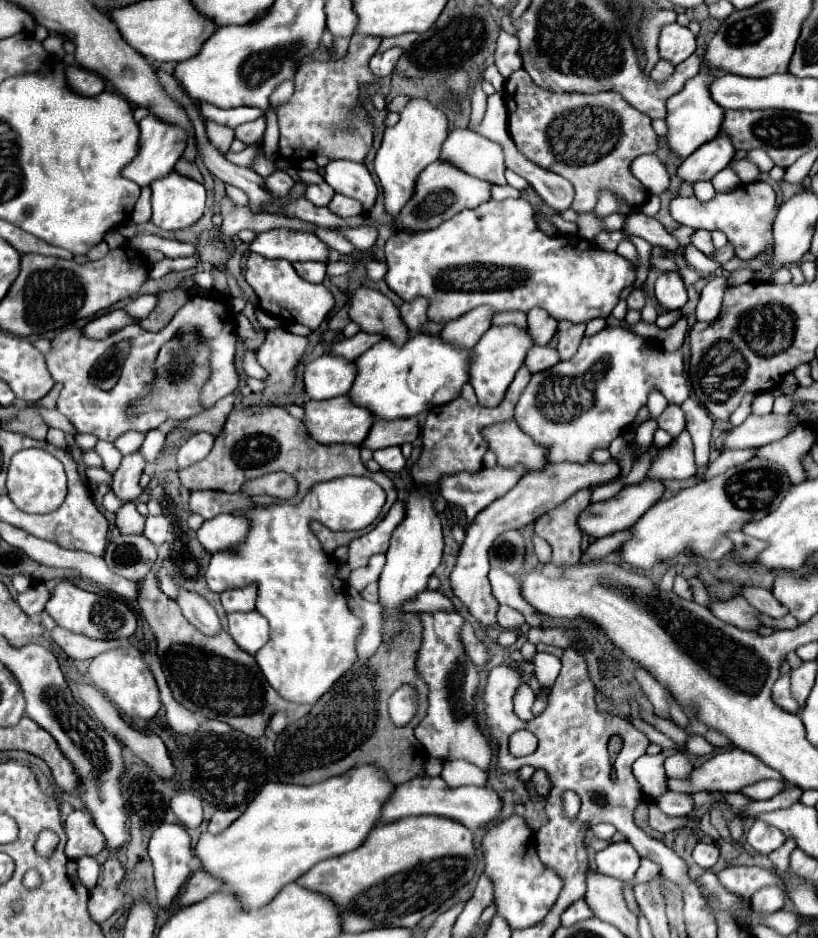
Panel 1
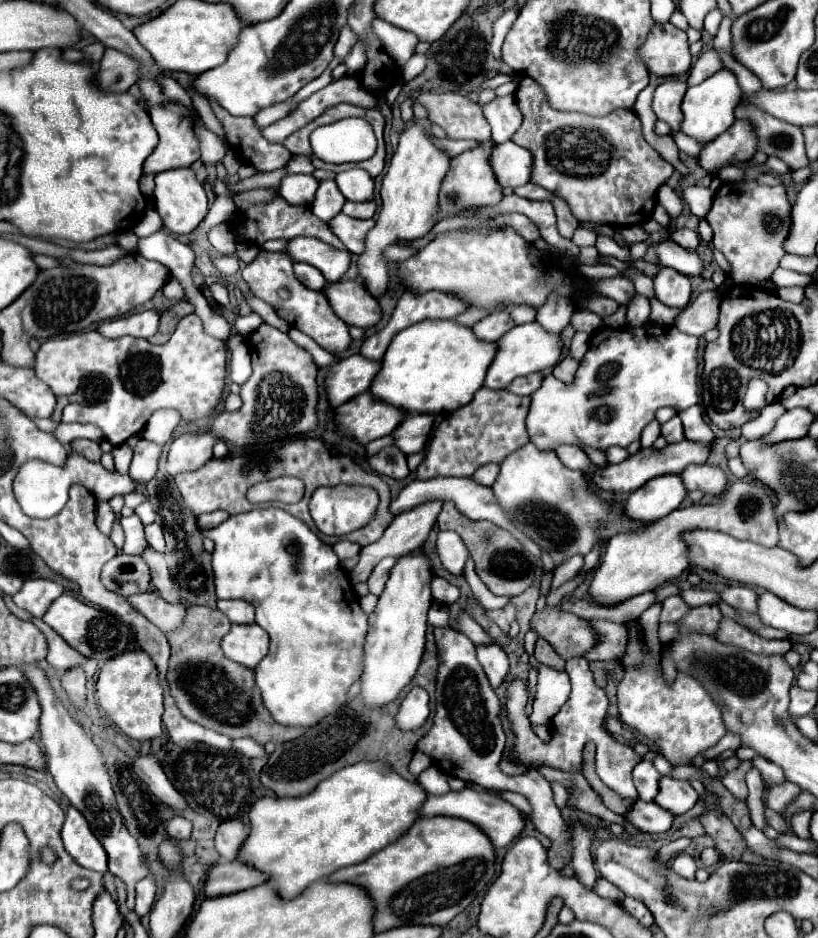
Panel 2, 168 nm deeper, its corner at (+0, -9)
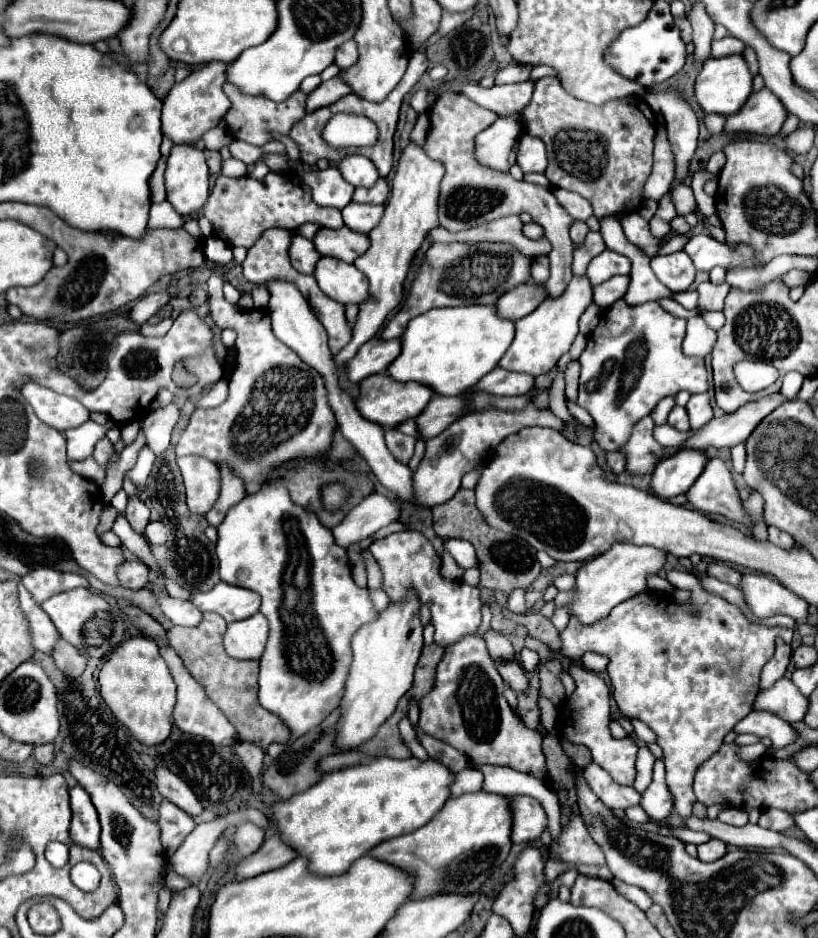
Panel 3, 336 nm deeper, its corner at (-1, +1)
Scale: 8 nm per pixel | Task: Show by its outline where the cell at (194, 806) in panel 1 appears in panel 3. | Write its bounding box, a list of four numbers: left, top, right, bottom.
[158,800,196,856]

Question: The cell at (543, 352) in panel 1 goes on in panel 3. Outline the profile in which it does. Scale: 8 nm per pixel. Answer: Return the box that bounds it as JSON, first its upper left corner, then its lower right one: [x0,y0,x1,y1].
[470,368,536,396]

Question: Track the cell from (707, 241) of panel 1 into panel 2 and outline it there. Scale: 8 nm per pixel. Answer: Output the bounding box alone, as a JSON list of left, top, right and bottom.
[671,228,699,250]

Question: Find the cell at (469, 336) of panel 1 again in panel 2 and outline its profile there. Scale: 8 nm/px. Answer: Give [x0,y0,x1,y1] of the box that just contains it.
[473,310,515,340]

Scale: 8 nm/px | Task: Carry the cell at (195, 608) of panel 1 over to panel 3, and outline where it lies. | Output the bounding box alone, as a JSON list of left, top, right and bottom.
[126,492,150,534]

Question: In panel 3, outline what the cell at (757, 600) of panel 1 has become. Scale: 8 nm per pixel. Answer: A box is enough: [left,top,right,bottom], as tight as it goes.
[708,562,742,588]

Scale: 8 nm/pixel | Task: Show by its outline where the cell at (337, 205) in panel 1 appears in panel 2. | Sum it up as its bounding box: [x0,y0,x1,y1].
[343,200,377,218]

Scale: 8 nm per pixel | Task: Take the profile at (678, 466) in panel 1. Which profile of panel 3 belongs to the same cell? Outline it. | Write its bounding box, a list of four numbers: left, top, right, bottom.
[686,456,750,526]

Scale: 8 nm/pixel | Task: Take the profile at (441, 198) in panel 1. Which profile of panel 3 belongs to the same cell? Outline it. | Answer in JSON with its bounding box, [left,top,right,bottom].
[474,116,522,172]

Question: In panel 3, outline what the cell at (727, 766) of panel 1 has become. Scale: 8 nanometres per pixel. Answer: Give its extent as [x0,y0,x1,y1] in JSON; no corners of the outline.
[642,760,674,820]

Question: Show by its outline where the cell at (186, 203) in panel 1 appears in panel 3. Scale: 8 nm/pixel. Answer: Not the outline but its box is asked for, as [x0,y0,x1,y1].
[164,146,208,218]

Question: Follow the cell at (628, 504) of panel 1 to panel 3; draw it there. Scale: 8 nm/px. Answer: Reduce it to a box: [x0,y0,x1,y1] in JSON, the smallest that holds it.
[650,450,708,500]

